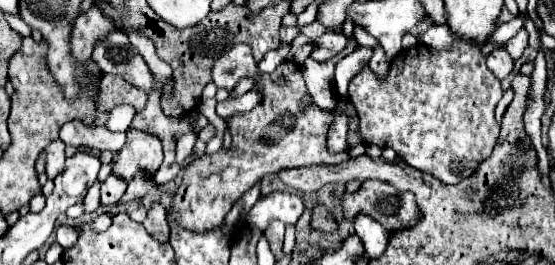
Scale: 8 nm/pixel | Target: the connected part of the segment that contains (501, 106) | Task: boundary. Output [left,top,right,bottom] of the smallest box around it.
[496,89,514,123]

